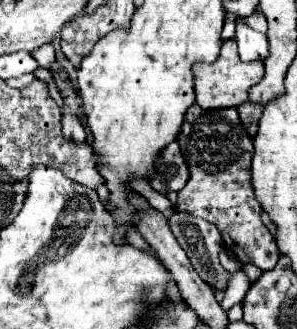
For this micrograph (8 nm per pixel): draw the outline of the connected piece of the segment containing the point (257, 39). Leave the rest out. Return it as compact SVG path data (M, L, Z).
M242 17L236 19L236 43L238 43L238 53L242 61L256 61L256 59L266 59L270 53L268 37L264 33L258 33L250 29Z

